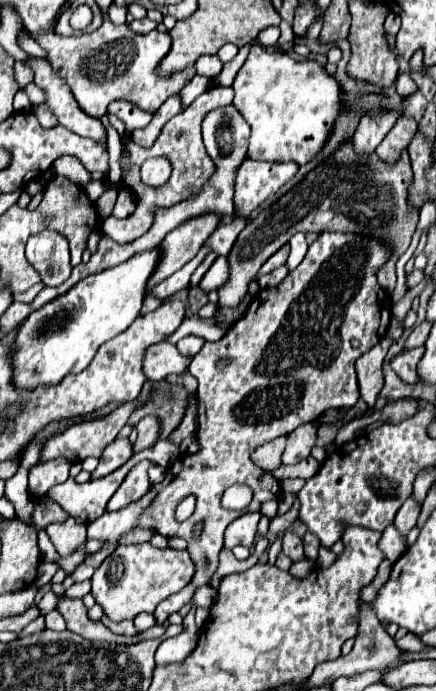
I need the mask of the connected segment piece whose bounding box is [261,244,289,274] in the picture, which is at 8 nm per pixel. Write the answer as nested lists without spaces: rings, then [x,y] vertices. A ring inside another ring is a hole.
[[[285,244],[285,246],[281,246],[263,266],[261,266],[261,274],[269,274],[271,270],[275,270],[277,266],[281,266],[285,260],[287,260],[287,256],[289,256],[289,244]]]

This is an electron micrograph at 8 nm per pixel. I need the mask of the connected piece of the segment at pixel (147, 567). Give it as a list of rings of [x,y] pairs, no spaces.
[[[119,544],[95,570],[91,592],[111,620],[125,620],[139,612],[153,612],[161,600],[185,588],[193,572],[195,568],[187,550],[161,550],[151,544]]]

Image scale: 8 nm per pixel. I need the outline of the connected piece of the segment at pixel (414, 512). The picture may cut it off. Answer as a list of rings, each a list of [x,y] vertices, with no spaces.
[[[405,500],[405,504],[399,508],[397,516],[395,516],[395,528],[401,532],[401,536],[407,536],[407,532],[415,526],[419,516],[419,508],[415,506],[413,500]]]

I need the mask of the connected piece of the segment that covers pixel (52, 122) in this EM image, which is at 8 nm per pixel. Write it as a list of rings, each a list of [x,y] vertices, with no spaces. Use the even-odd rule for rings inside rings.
[[[45,104],[33,106],[32,110],[43,128],[52,128],[53,126],[58,125],[55,115]]]

